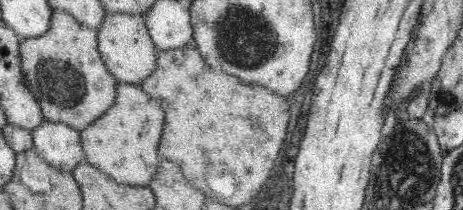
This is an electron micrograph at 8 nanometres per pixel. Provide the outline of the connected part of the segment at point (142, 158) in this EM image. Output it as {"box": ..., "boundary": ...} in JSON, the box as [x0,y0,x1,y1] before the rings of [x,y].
{"box":[79,80,163,187],"boundary":[[[120,80],[116,83],[117,99],[109,112],[79,130],[81,149],[89,163],[117,183],[139,187],[149,185],[149,179],[153,179],[159,167],[157,143],[163,131],[163,111],[161,105],[149,97],[140,84]]]}

